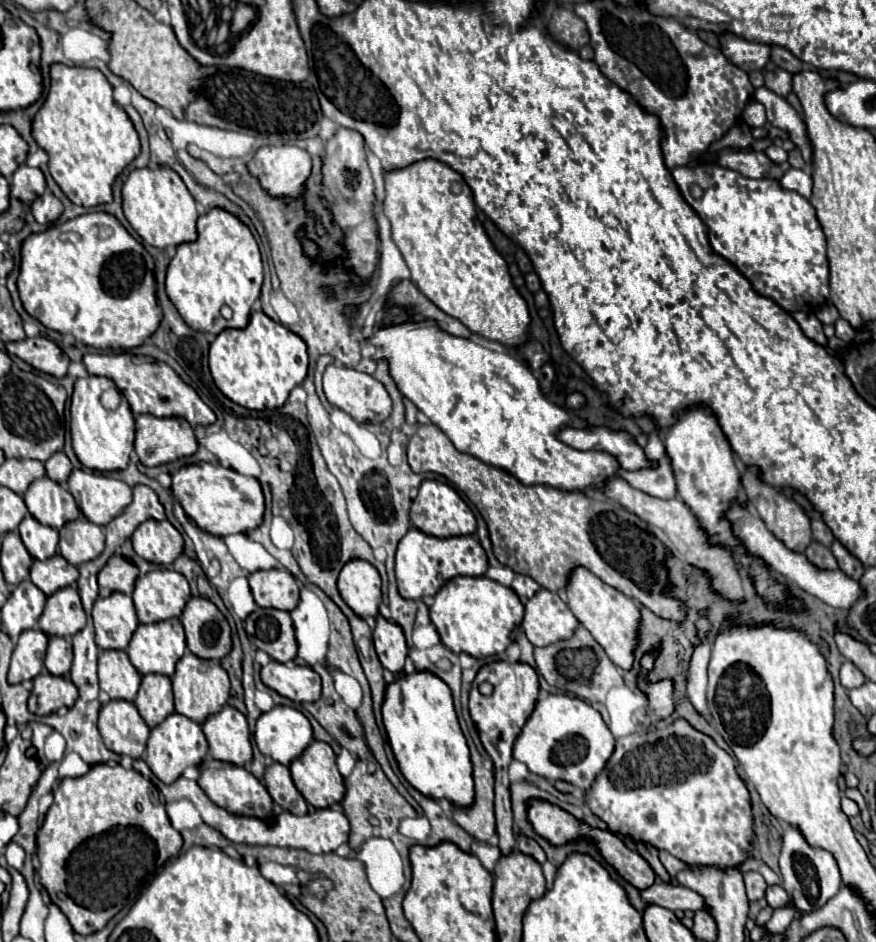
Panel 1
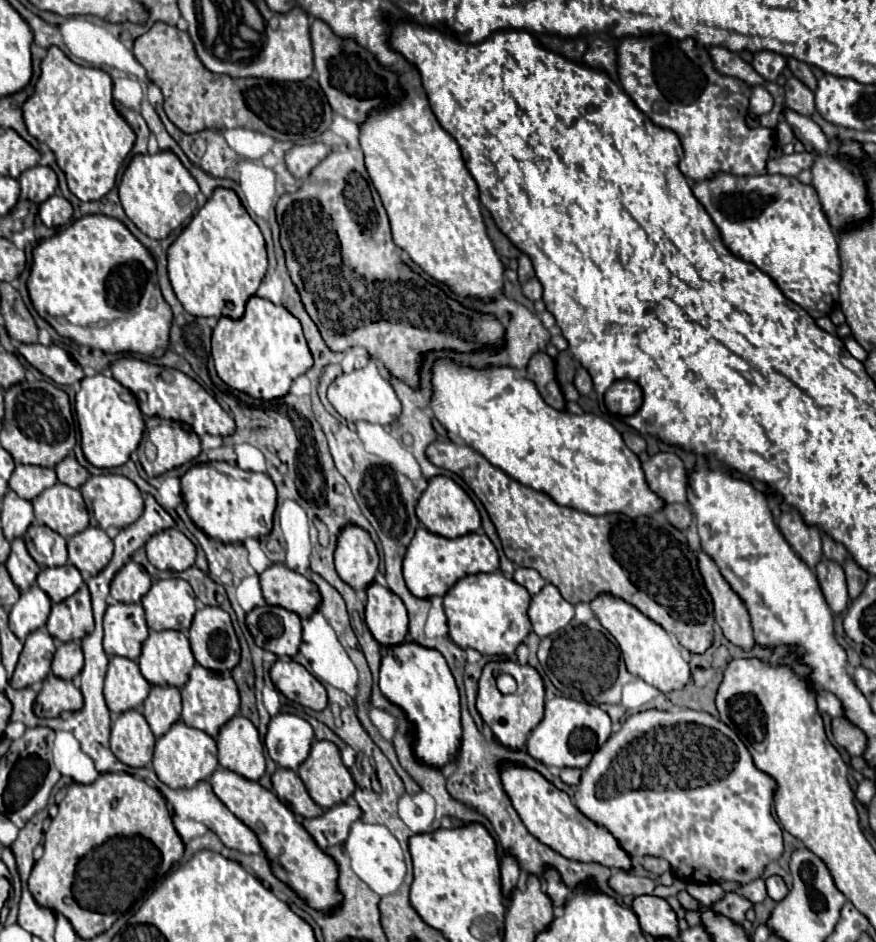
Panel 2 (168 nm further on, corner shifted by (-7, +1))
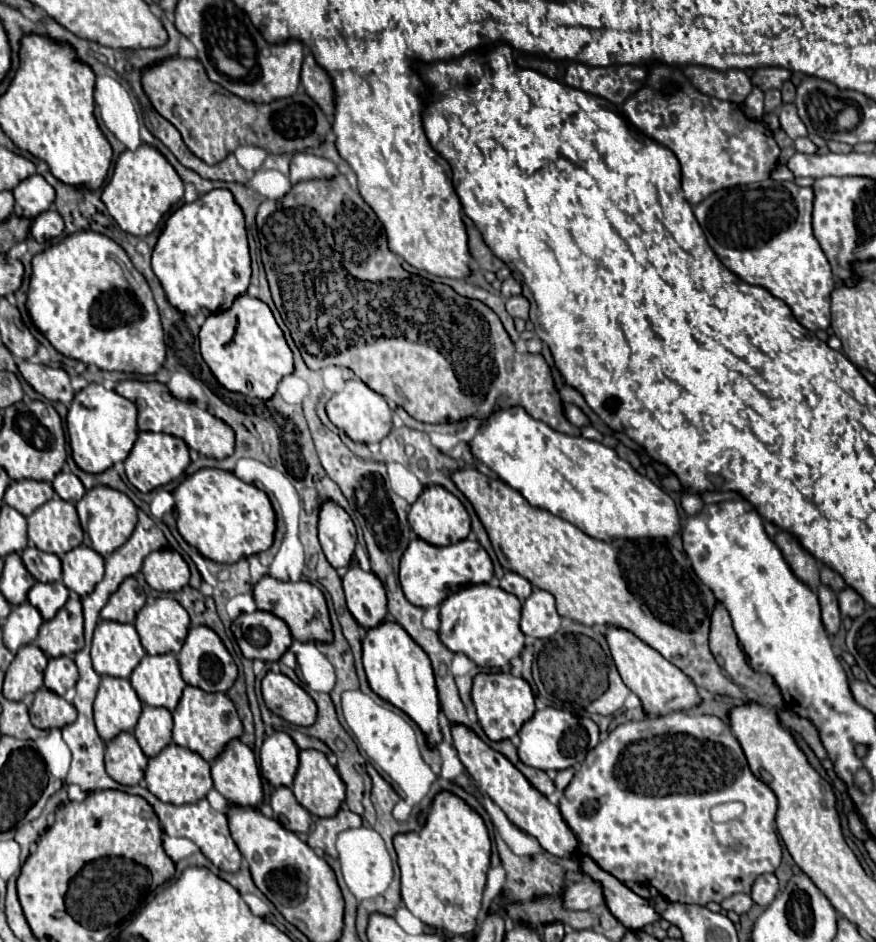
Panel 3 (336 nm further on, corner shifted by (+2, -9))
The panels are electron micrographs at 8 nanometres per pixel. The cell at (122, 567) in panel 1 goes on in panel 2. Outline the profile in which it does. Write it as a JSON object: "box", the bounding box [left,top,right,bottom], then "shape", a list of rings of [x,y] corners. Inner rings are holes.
{"box":[110,560,150,602],"shape":[[[130,560],[112,580],[110,596],[118,602],[140,602],[142,596],[150,590],[150,574],[134,560]]]}

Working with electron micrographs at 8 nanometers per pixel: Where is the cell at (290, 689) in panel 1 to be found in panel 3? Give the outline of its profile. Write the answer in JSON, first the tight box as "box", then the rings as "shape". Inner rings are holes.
{"box":[261,670,317,726],"shape":[[[269,670],[261,682],[261,690],[265,704],[273,714],[295,726],[311,726],[315,722],[317,704],[285,674]]]}

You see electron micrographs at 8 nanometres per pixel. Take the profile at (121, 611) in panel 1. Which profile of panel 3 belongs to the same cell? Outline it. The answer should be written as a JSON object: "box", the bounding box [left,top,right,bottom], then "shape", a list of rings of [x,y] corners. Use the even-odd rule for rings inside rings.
{"box":[91,620,145,678],"shape":[[[101,620],[97,624],[91,646],[93,668],[97,674],[129,678],[145,654],[133,624],[111,620]]]}

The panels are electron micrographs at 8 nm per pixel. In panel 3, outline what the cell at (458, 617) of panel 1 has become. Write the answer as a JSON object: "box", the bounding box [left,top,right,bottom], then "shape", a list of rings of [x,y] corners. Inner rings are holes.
{"box":[439,584,523,668],"shape":[[[473,584],[441,602],[439,638],[451,652],[461,652],[481,668],[501,668],[523,650],[523,632],[519,628],[521,602],[517,596],[489,584]]]}

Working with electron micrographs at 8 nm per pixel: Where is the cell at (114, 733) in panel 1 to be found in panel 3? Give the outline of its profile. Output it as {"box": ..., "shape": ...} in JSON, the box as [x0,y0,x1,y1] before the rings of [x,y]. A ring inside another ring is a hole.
{"box":[105,732,147,786],"shape":[[[119,732],[113,740],[107,742],[105,768],[107,774],[123,786],[133,786],[143,778],[147,756],[143,754],[133,732]]]}

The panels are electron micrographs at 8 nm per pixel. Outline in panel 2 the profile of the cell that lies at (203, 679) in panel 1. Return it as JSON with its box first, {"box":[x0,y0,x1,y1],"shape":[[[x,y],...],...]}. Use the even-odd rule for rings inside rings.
{"box":[182,664,240,738],"shape":[[[200,664],[194,666],[190,672],[190,680],[182,688],[182,720],[190,728],[198,728],[212,738],[218,736],[220,726],[224,726],[228,720],[232,720],[238,714],[240,708],[240,696],[236,682],[230,674],[216,674],[208,672],[208,668],[202,668]]]}

